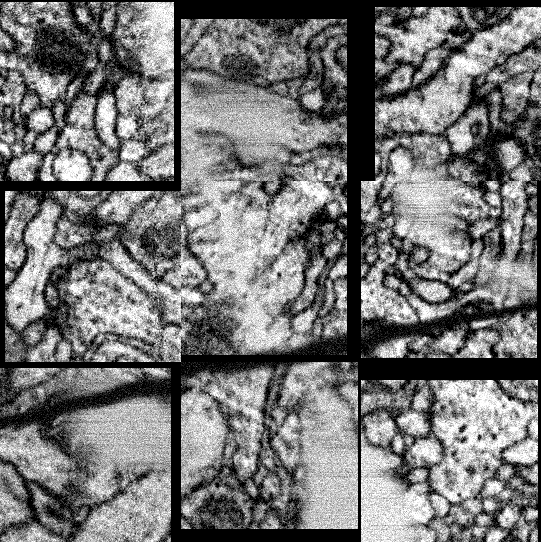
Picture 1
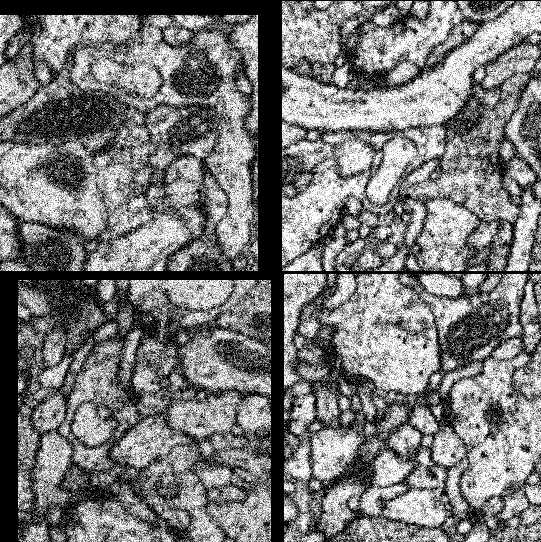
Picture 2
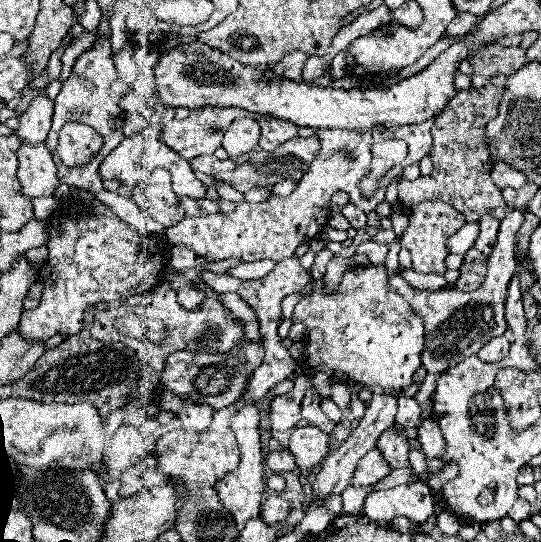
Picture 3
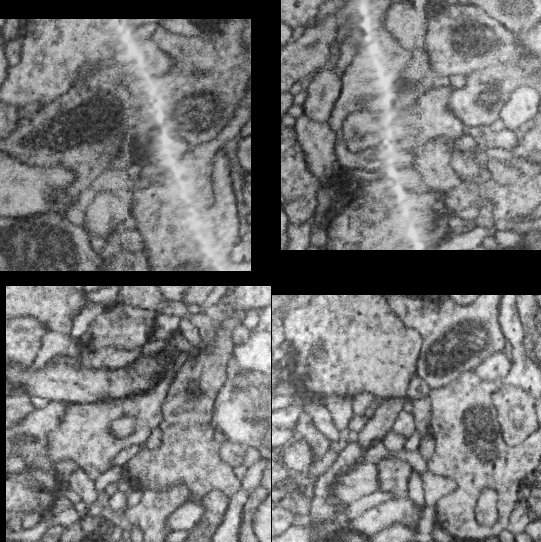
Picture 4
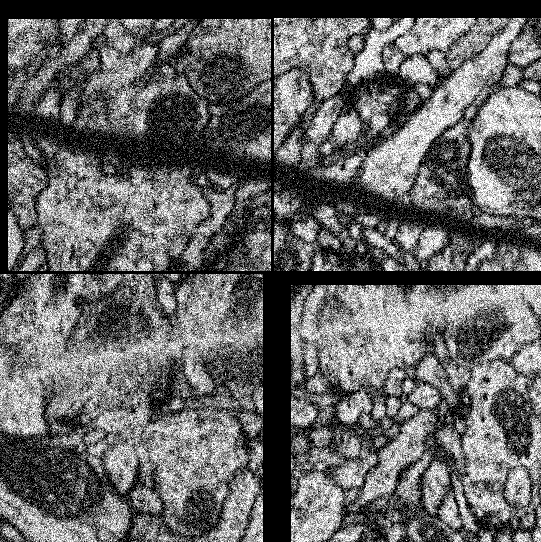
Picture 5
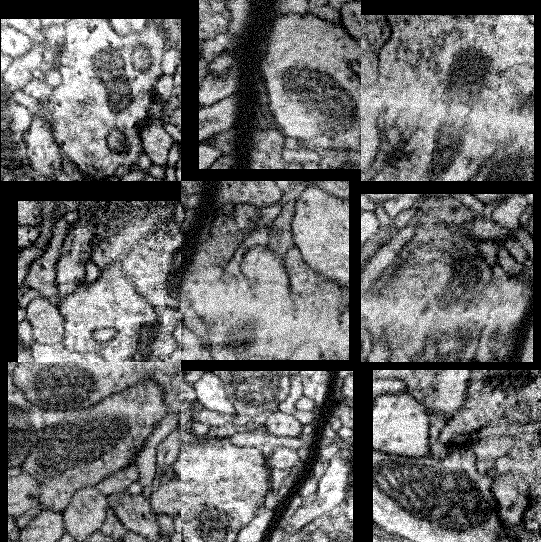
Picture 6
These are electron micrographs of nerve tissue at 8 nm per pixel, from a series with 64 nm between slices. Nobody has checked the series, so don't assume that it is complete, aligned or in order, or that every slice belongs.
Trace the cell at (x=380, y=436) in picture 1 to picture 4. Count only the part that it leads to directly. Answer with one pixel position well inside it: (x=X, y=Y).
(x=394, y=474)

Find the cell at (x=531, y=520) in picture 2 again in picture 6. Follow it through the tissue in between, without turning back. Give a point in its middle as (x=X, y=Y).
(x=157, y=141)

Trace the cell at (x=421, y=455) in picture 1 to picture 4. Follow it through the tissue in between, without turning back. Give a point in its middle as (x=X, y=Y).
(x=427, y=447)

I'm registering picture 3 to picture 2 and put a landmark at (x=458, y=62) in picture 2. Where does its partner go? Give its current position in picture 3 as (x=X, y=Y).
(x=447, y=62)

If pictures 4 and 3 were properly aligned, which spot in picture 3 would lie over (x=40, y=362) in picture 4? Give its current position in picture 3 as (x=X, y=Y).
(x=308, y=86)

